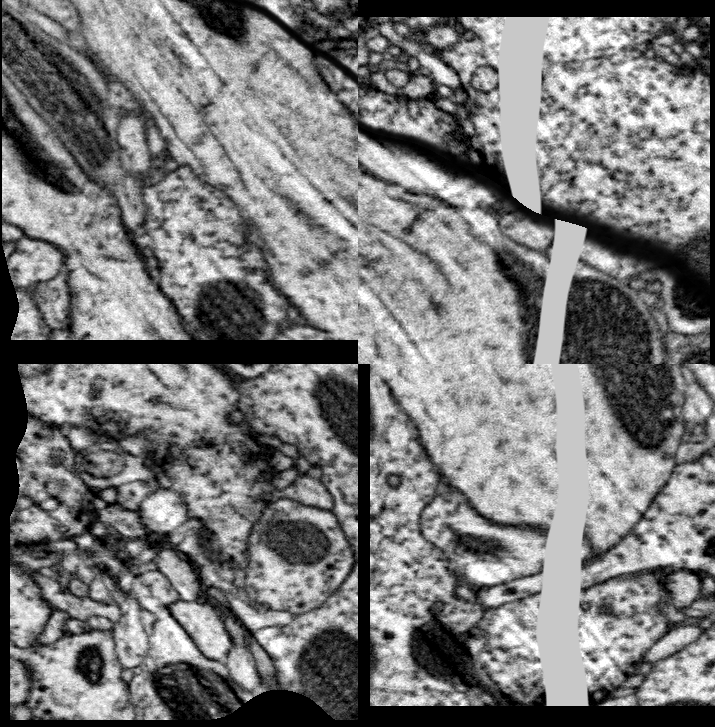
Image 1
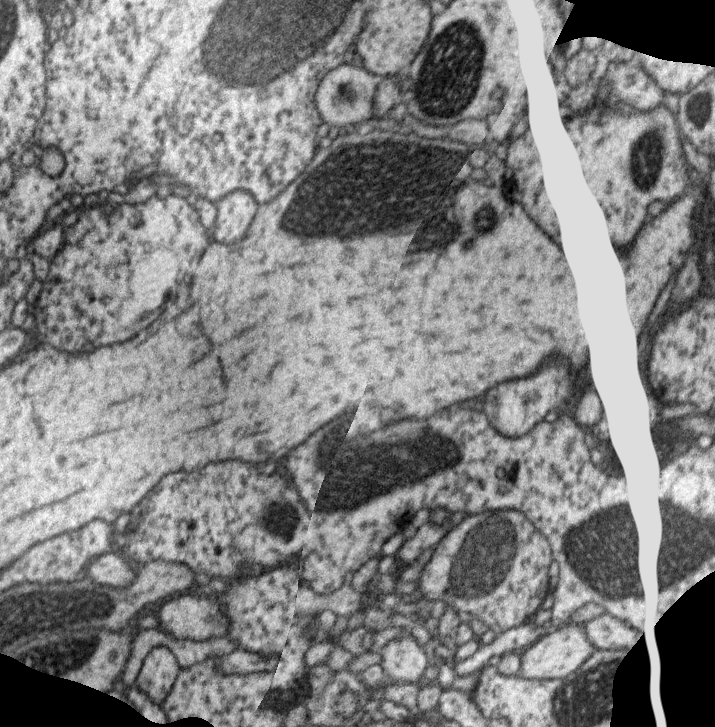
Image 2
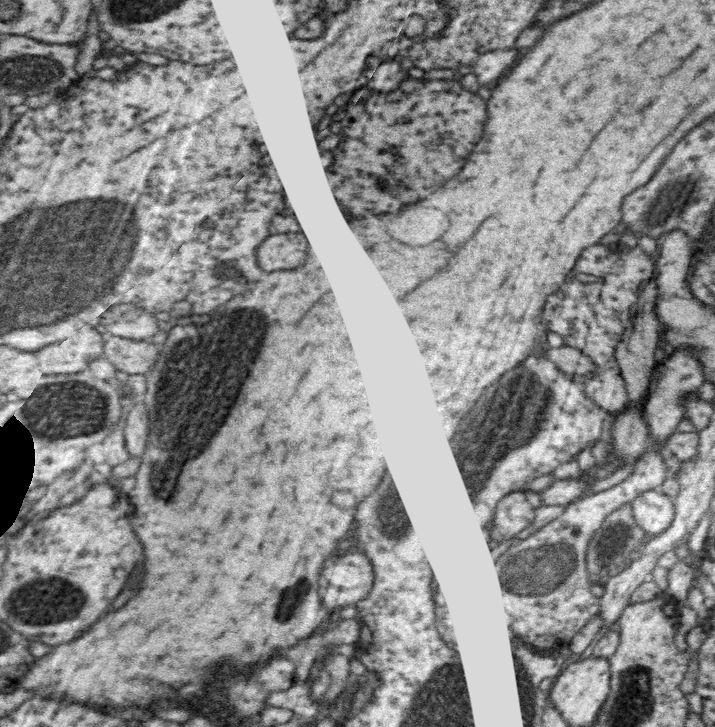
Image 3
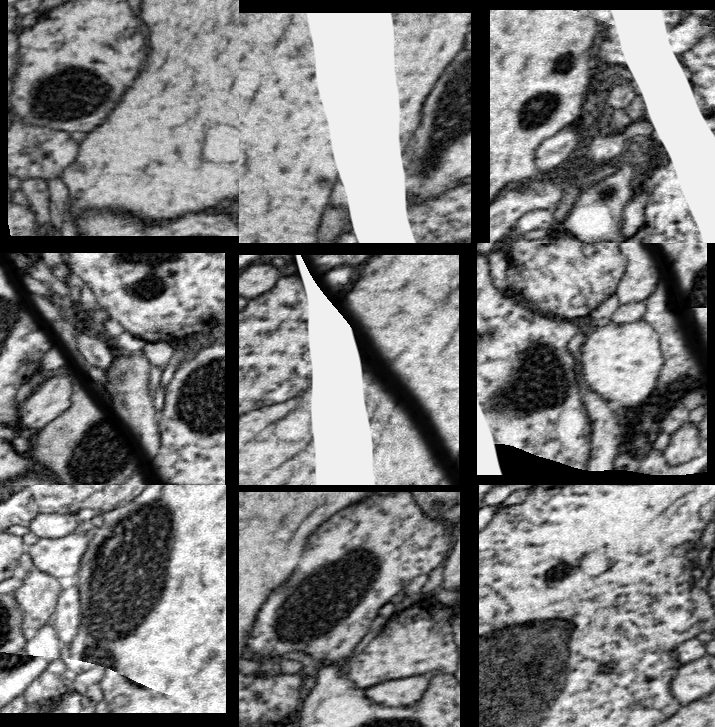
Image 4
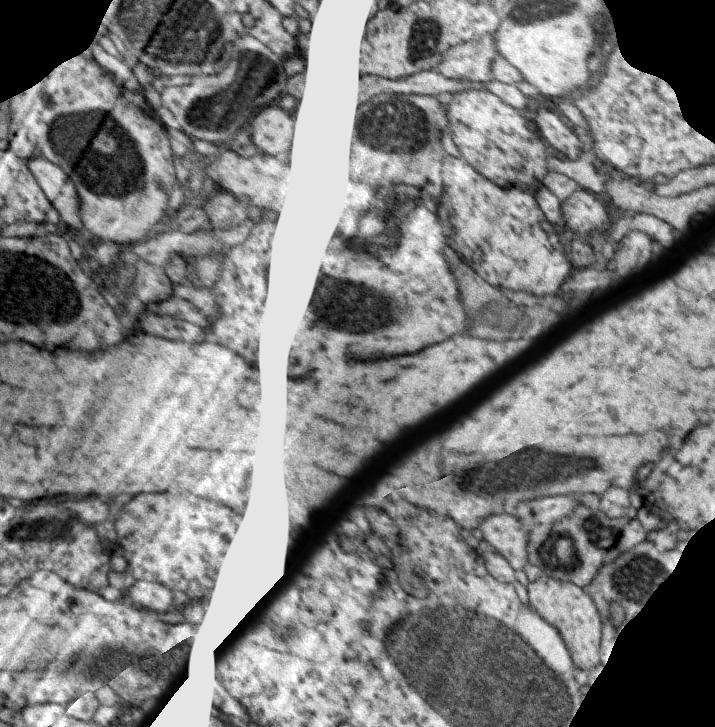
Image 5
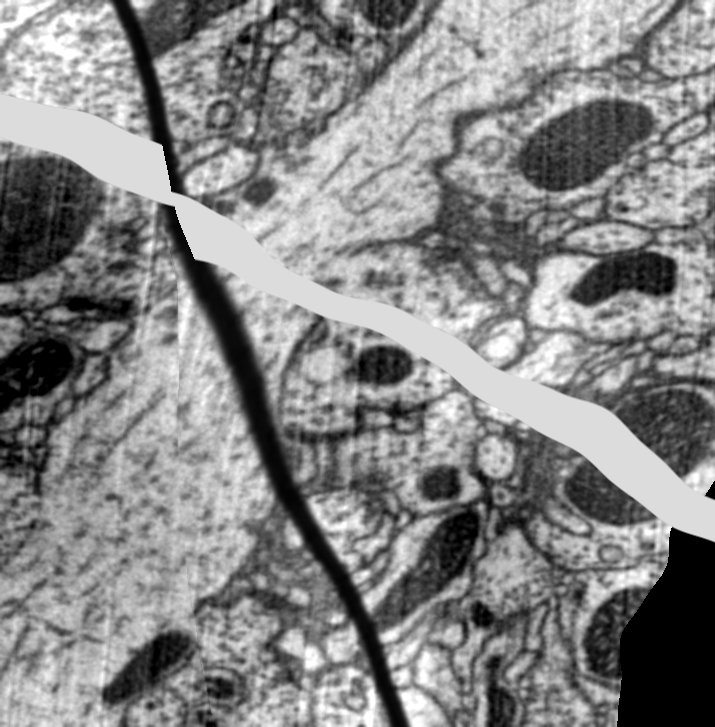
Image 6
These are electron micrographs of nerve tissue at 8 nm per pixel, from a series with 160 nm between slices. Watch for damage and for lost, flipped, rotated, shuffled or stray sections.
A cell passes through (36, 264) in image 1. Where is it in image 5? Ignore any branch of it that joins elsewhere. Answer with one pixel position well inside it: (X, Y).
(60, 189)

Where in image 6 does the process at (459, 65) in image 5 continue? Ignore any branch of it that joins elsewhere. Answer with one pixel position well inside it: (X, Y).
(432, 670)

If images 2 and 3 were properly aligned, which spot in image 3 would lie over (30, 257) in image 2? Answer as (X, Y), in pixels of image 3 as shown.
(413, 56)

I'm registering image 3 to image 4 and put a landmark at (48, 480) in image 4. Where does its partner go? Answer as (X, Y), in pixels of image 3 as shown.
(561, 558)

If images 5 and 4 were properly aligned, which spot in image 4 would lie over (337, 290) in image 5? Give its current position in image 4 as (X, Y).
(0, 319)

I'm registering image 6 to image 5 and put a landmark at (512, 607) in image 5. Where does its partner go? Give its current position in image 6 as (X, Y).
(29, 302)

